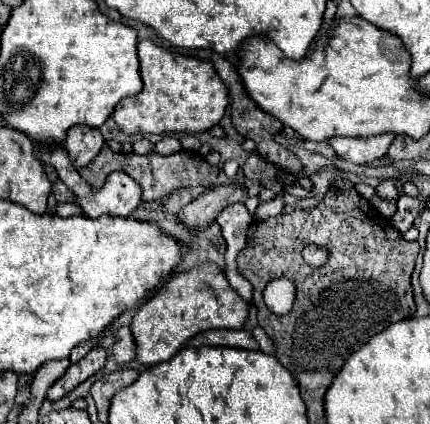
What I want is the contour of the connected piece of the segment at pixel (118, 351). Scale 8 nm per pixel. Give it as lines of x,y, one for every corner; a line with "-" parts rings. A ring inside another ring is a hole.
121,327
113,345
113,359
117,365
125,365
135,359
135,343
129,327

